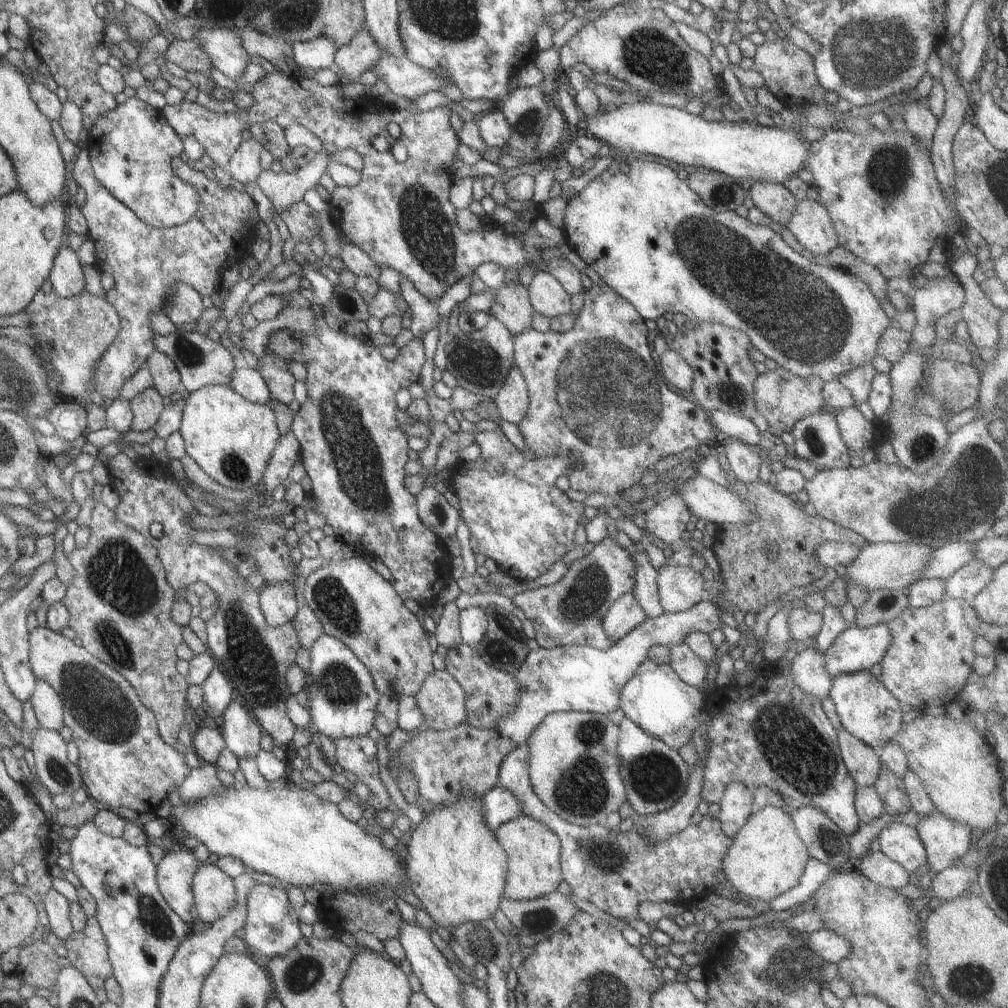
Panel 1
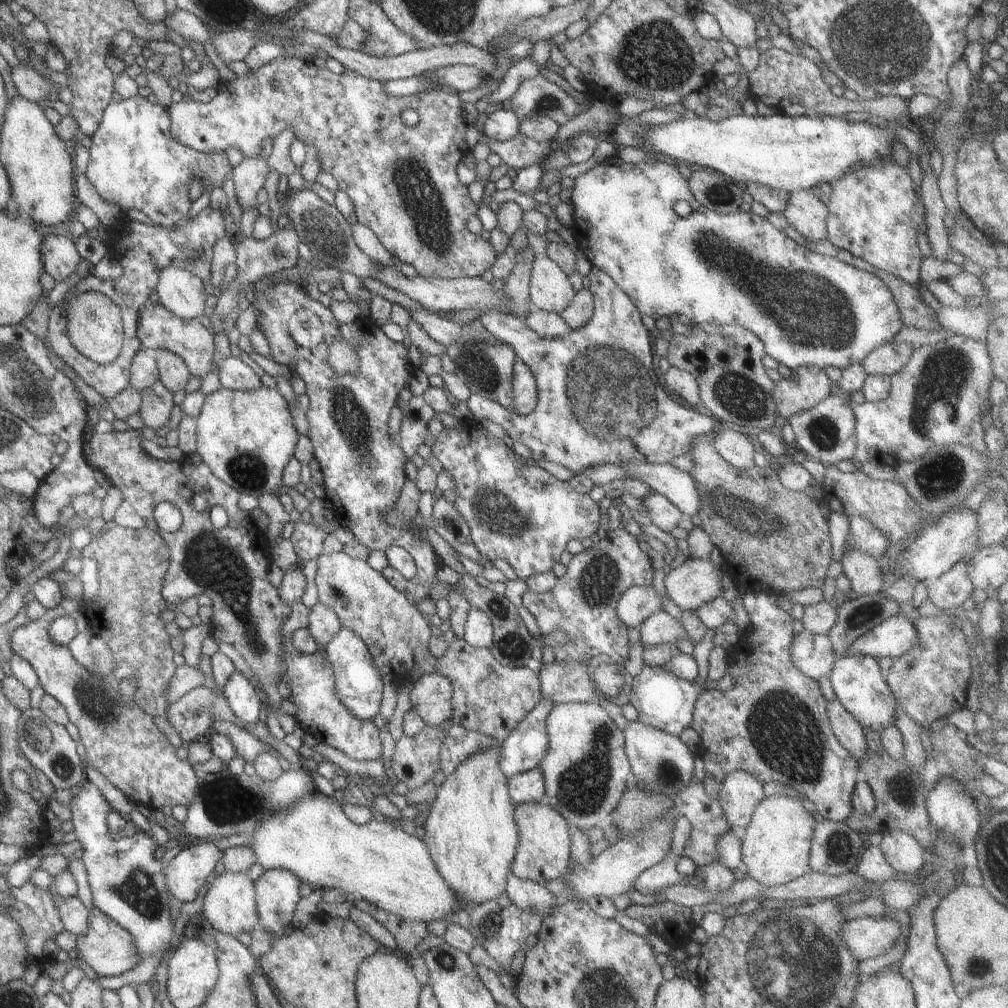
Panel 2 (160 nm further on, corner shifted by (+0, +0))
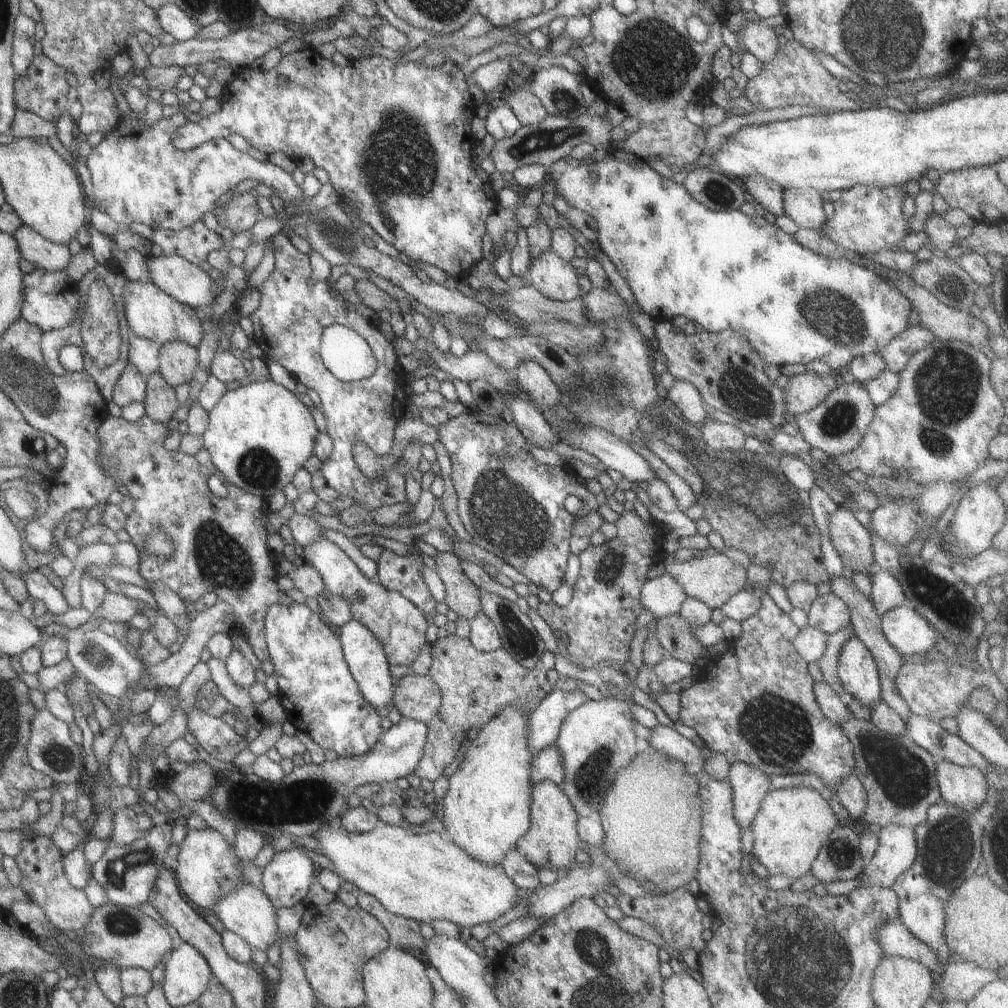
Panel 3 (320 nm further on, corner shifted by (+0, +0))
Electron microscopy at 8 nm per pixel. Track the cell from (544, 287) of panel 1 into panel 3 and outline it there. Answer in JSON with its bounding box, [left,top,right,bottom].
[524,249,583,301]

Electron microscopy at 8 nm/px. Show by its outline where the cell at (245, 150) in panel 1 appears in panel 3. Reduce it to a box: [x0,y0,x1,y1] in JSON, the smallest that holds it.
[211,190,259,235]

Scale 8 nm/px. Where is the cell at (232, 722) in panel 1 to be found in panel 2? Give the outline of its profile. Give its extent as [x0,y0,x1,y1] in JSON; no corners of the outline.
[222,671,261,731]

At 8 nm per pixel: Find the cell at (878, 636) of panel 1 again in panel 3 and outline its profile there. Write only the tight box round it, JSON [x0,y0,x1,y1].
[879,605,936,656]

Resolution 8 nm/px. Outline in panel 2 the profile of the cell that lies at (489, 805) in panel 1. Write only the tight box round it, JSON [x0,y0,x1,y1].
[507,765,543,806]

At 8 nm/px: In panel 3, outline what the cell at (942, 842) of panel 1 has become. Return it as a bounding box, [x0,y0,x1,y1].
[935,760,989,811]

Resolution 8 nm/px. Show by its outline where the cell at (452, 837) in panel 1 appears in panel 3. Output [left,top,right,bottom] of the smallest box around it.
[438,705,534,866]

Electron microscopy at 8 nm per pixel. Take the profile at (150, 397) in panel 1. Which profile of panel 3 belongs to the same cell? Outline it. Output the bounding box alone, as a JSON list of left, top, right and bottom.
[142,371,178,423]

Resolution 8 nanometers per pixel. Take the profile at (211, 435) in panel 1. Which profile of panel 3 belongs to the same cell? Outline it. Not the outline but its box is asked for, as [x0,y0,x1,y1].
[200,379,318,501]

